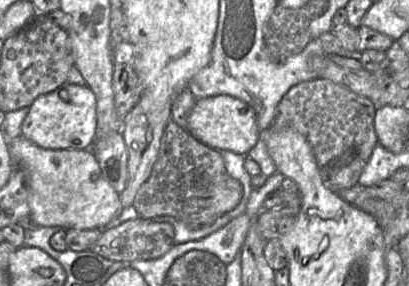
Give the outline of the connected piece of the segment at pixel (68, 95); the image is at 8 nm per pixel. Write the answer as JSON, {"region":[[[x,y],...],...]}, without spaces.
{"region":[[[65,82],[56,90],[40,95],[23,120],[22,136],[44,149],[85,150],[96,138],[96,99],[92,90]]]}

